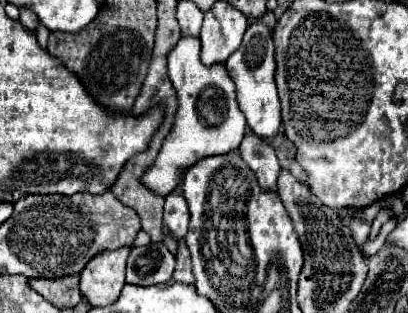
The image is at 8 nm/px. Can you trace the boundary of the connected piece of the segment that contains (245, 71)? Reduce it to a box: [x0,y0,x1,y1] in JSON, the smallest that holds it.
[226,23,282,139]

